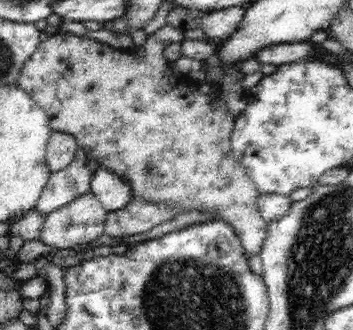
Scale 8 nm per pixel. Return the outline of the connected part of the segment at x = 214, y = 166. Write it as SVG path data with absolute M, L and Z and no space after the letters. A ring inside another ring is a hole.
M166 25L147 37L147 41L141 46L134 46L130 50L114 49L107 44L100 43L89 37L79 37L68 32L60 32L53 36L49 35L47 41L43 41L37 51L29 57L23 64L18 75L18 86L23 88L33 101L39 105L49 117L52 131L59 131L72 135L81 149L86 153L88 159L96 159L101 166L109 171L114 171L121 179L126 179L131 186L132 197L140 197L145 201L153 203L166 203L174 207L176 211L203 211L203 213L213 213L215 220L222 220L228 223L239 236L241 245L244 247L247 256L261 255L263 240L267 237L268 223L261 217L257 207L258 189L243 169L243 166L232 155L230 135L237 120L237 116L232 115L227 110L224 102L217 98L217 94L200 93L196 88L192 88L186 82L186 78L177 75L172 69L172 64L165 58L165 47L171 43L183 42L185 40L184 31Z

